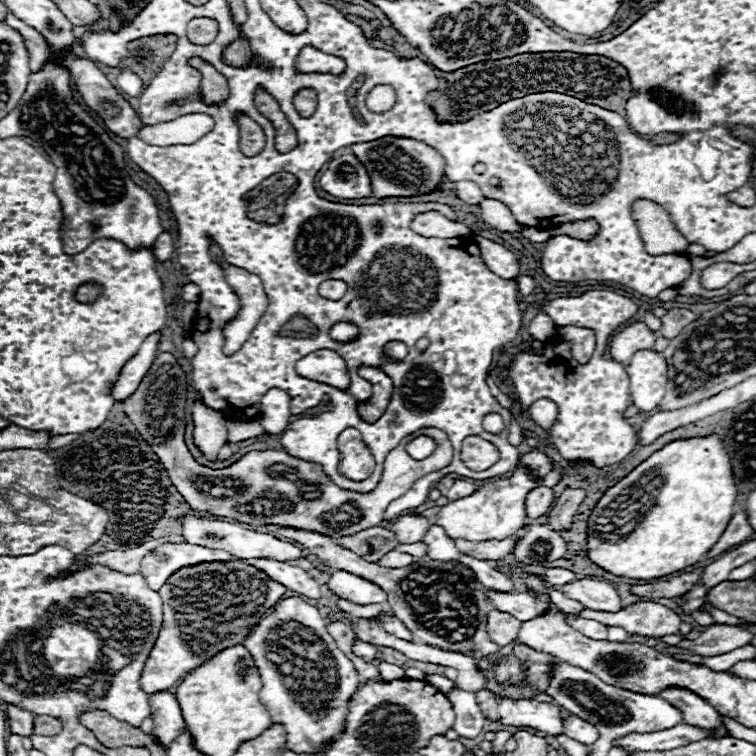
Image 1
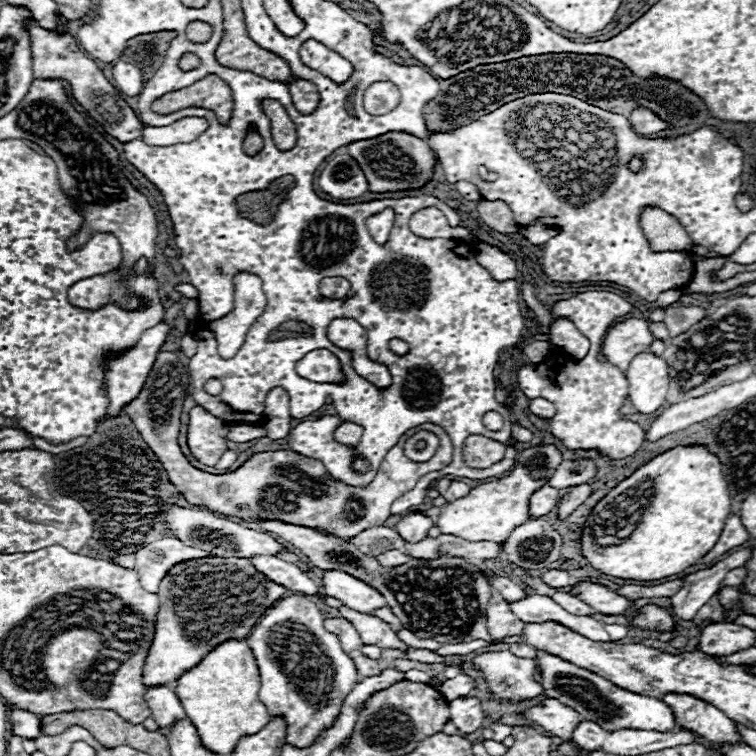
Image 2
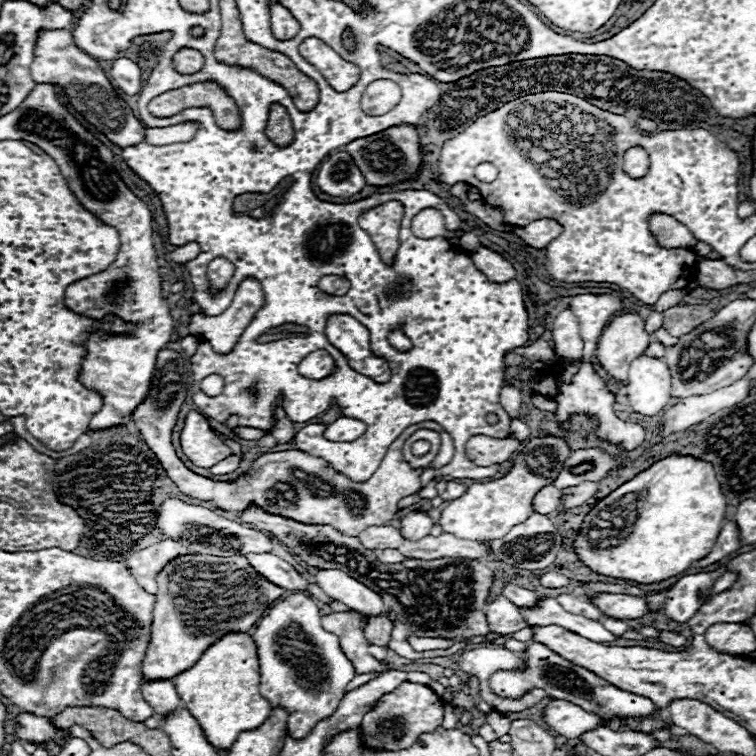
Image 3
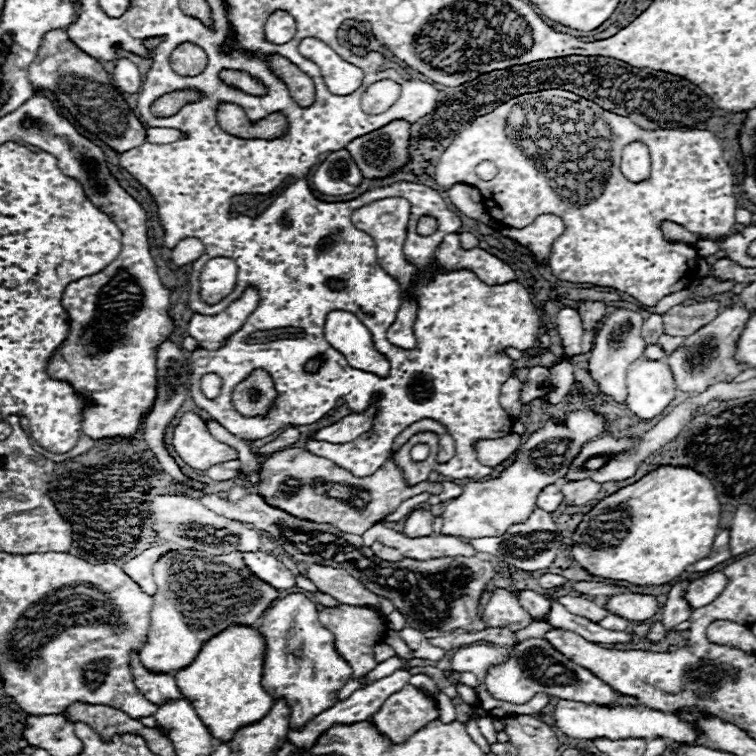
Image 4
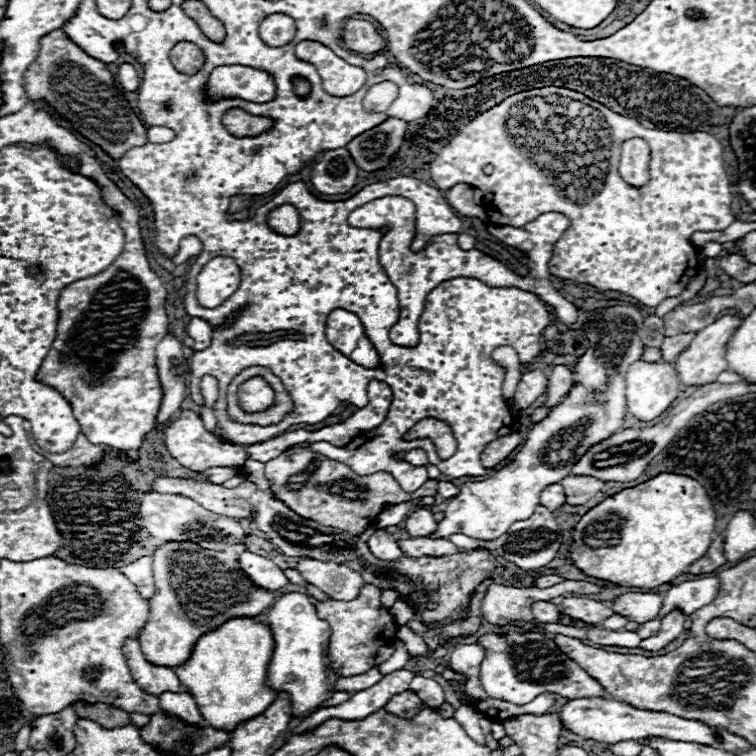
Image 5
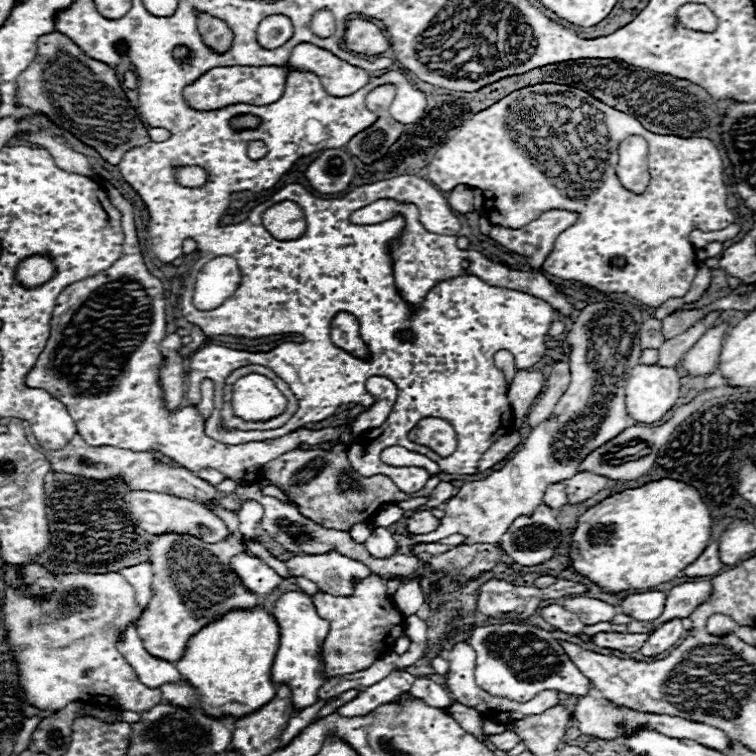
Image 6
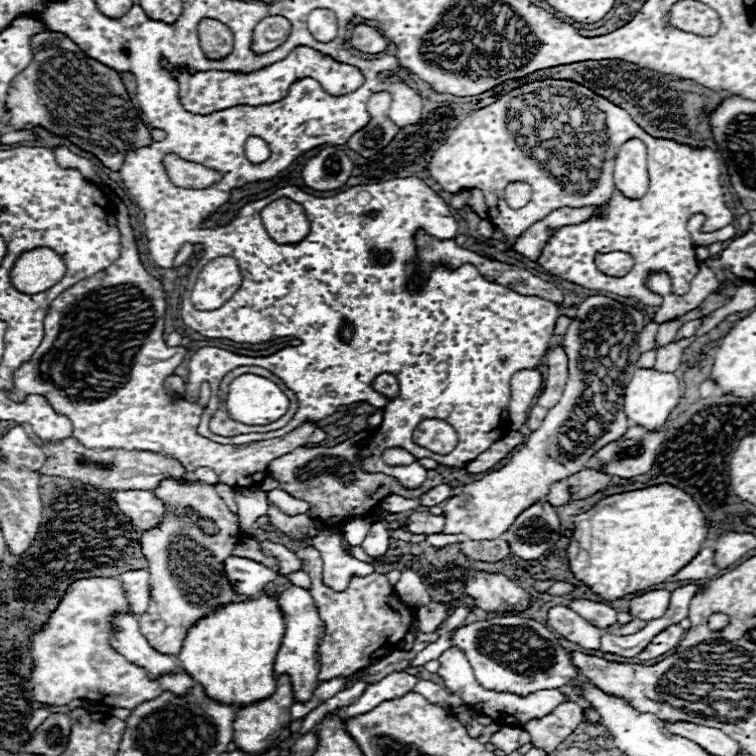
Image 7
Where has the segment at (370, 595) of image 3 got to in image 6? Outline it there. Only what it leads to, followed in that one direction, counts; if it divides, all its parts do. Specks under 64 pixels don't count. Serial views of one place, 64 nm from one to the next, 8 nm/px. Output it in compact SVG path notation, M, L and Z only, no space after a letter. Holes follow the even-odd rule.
M336 550L316 556L290 556L284 560L292 576L306 576L318 584L324 592L334 596L350 596L352 580L370 576L370 568L358 560L338 554Z

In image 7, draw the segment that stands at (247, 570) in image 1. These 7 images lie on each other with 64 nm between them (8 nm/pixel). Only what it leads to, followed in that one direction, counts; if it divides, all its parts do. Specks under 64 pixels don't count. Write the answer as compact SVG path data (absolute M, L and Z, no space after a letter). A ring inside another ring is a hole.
M166 478L158 484L154 494L164 502L166 512L152 530L144 530L140 536L150 572L150 606L138 622L140 632L150 640L150 644L154 644L154 648L158 648L158 652L178 654L188 628L196 624L196 620L216 610L220 604L228 604L238 598L238 594L230 590L222 564L240 542L240 528L238 516L228 510L210 484L180 484L174 478ZM198 518L212 520L218 534L208 536L202 532L196 524Z

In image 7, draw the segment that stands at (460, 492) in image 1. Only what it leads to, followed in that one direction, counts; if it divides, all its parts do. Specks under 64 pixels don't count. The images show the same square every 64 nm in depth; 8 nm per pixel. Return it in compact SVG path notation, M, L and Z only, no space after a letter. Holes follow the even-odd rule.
M440 484L440 486L432 488L430 492L422 494L420 504L422 504L422 506L436 506L436 504L440 504L440 502L448 500L450 496L452 496L452 488L450 488L448 484Z

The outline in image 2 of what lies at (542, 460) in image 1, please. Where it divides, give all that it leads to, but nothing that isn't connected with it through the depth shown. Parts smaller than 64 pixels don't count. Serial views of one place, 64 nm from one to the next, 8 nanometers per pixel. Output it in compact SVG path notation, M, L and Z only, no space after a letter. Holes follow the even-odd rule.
M536 444L530 446L516 456L514 470L500 480L480 484L470 490L468 496L462 496L454 502L446 502L438 516L436 526L444 534L462 536L466 540L506 540L508 534L524 524L530 518L530 496L538 488L542 488L550 476L554 476L558 464L562 462L562 452L554 444Z

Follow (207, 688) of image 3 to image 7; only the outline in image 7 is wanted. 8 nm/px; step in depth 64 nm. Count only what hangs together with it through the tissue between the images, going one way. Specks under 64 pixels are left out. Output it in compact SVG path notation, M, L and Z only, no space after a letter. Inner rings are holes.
M262 592L262 596L258 598L230 602L226 606L216 608L212 614L200 618L186 634L184 646L178 654L180 666L186 668L186 672L190 672L194 680L200 682L210 692L210 696L214 696L214 700L222 704L234 704L234 706L252 704L256 700L270 696L276 688L274 658L282 644L282 636L284 636L284 618L278 606L278 596Z

